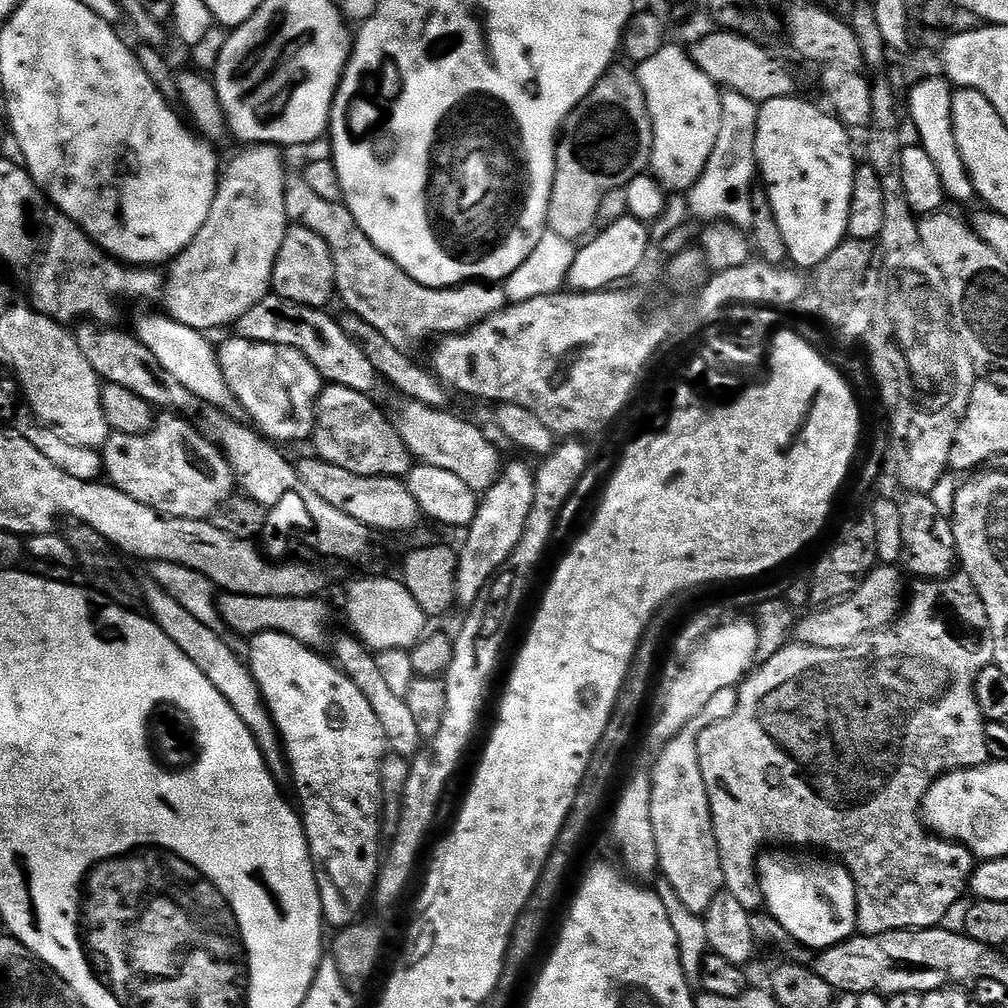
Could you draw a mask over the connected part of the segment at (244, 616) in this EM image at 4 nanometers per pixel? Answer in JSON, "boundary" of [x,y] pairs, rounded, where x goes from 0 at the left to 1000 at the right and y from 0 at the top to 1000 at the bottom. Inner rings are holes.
{"boundary":[[[222,589],[217,592],[218,612],[222,614],[223,624],[231,623],[239,627],[242,633],[249,633],[255,627],[279,627],[288,629],[305,643],[320,644],[326,638],[325,603],[320,594],[313,591],[302,593],[256,593],[255,591],[232,591]]]}

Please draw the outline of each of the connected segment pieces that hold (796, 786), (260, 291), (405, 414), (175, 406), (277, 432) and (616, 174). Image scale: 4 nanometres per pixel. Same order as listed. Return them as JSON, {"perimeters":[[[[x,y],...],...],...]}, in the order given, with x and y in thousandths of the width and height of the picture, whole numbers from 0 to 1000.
{"perimeters":[[[[948,569],[940,574],[922,575],[905,591],[905,600],[900,600],[894,617],[864,628],[856,635],[835,645],[819,645],[812,641],[800,641],[793,637],[783,638],[772,645],[763,656],[753,660],[742,668],[732,680],[730,699],[724,712],[716,712],[716,716],[708,716],[696,724],[690,733],[690,751],[696,768],[696,776],[700,776],[700,788],[704,792],[704,808],[708,831],[712,835],[712,851],[716,855],[716,871],[720,885],[727,888],[743,906],[755,904],[758,888],[754,882],[754,871],[750,867],[750,854],[759,840],[790,839],[786,837],[807,837],[810,841],[818,841],[832,856],[844,865],[849,876],[849,919],[858,929],[879,927],[883,923],[899,923],[900,921],[927,921],[938,916],[940,904],[961,884],[966,860],[966,850],[958,839],[946,833],[923,827],[915,813],[917,790],[925,775],[938,766],[947,766],[950,762],[968,762],[971,758],[981,757],[976,706],[968,691],[968,672],[975,663],[981,662],[984,645],[979,638],[967,639],[964,635],[956,635],[949,641],[935,616],[929,615],[933,607],[929,599],[938,595],[948,606],[948,611],[960,623],[974,629],[980,627],[978,601],[974,601],[974,593],[970,585],[955,569]]],[[[252,143],[241,148],[230,160],[225,160],[220,174],[214,184],[214,195],[208,204],[208,212],[204,220],[200,220],[200,228],[170,259],[165,266],[163,293],[166,313],[181,319],[181,323],[188,323],[192,327],[206,331],[209,325],[222,325],[233,322],[244,308],[256,304],[260,296],[270,290],[270,273],[272,260],[276,260],[276,248],[280,248],[280,236],[284,236],[288,219],[284,212],[284,181],[287,172],[282,171],[282,155],[275,144]]],[[[401,397],[398,405],[391,412],[393,430],[399,435],[399,438],[409,447],[410,453],[418,460],[435,462],[438,466],[446,466],[446,470],[454,470],[462,482],[466,482],[473,490],[479,490],[498,467],[498,455],[492,449],[490,441],[484,438],[484,433],[472,421],[467,421],[464,417],[459,417],[456,413],[447,413],[447,408],[419,403],[410,397]]],[[[82,318],[76,322],[73,332],[79,348],[104,380],[120,382],[125,387],[132,388],[149,399],[153,405],[179,411],[190,411],[187,409],[199,406],[198,396],[174,378],[157,360],[152,349],[145,346],[132,330],[125,329],[99,324],[92,318]]],[[[229,336],[217,342],[218,362],[245,416],[271,438],[305,438],[313,424],[313,400],[319,384],[313,364],[291,345]]],[[[604,67],[589,89],[563,114],[554,136],[550,181],[542,203],[542,226],[563,238],[578,239],[591,226],[597,196],[601,196],[605,188],[622,185],[644,166],[647,118],[635,79],[630,70],[623,67]]]]}

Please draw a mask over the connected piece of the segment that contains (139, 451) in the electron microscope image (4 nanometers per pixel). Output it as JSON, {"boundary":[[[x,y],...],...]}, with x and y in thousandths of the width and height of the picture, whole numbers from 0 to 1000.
{"boundary":[[[159,411],[145,431],[108,432],[101,445],[102,467],[113,483],[162,512],[206,516],[236,479],[218,441],[187,417],[179,411]]]}

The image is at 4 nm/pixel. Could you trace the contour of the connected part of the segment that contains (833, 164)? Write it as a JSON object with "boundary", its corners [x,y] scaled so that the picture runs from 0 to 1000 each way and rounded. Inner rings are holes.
{"boundary":[[[790,95],[768,97],[754,104],[752,133],[750,134],[750,165],[756,188],[763,194],[768,216],[776,230],[782,249],[781,257],[791,267],[809,268],[831,247],[841,234],[843,196],[847,192],[847,173],[851,158],[845,152],[842,128],[838,127],[824,110],[813,107]]]}

